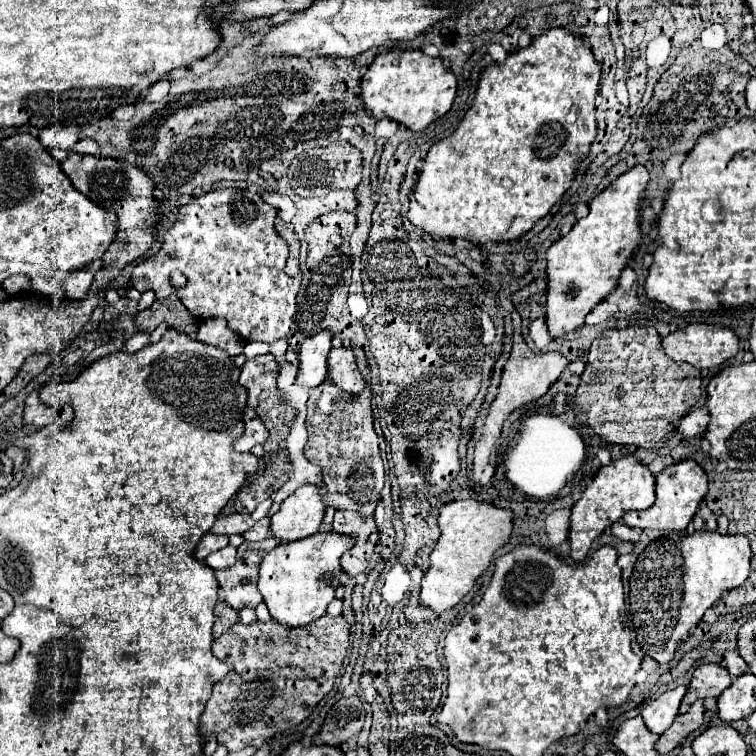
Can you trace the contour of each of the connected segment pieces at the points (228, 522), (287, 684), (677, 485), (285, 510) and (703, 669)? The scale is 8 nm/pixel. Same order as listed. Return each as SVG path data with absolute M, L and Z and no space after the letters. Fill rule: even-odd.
M232 513L232 515L220 515L216 519L216 523L212 525L212 533L218 533L218 535L242 535L244 531L248 531L250 527L254 525L254 519L248 515L248 513Z
M328 615L320 617L316 623L308 627L298 627L298 629L282 627L276 621L232 625L232 629L228 629L212 643L212 653L218 659L222 659L230 671L214 685L212 697L206 703L206 711L200 723L202 739L208 741L208 737L214 735L216 741L224 743L228 751L238 751L248 745L258 749L266 739L300 725L304 719L312 715L318 701L330 693L334 679L342 669L342 661L348 653L348 645L350 645L348 635L350 635L350 625L346 623L346 619L328 617Z
M688 459L688 461L668 465L664 471L660 471L656 475L656 501L654 501L654 505L646 511L624 513L622 523L626 523L628 527L638 527L638 529L684 531L688 527L688 523L692 521L694 513L698 511L698 505L706 493L708 493L708 479L696 461Z
M304 485L282 503L278 513L270 517L270 533L282 543L314 535L320 531L324 511L326 507L322 503L320 489L314 485Z
M704 663L696 667L692 681L688 685L688 691L682 699L680 713L686 713L688 707L696 699L706 699L706 697L718 697L726 687L730 687L730 673L718 665L718 663Z

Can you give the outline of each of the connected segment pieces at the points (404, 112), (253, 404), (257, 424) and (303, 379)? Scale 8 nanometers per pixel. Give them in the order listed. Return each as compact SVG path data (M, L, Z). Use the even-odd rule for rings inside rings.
M398 47L380 53L372 65L368 67L366 75L362 77L360 83L360 99L364 103L364 107L376 117L376 119L392 119L400 125L406 125L410 131L422 131L426 129L434 119L442 117L450 107L452 101L456 97L456 77L450 69L444 67L440 57L428 57L422 51L402 51Z
M270 353L248 359L244 363L242 373L240 373L240 385L248 389L246 405L250 409L258 407L258 397L262 391L276 389L276 377L278 377L278 365Z
M254 417L244 425L244 433L242 433L242 437L238 437L234 441L234 449L236 451L250 451L254 445L264 443L266 437L268 437L266 427L262 425L262 421L258 417Z
M320 331L302 343L296 385L312 389L326 379L326 357L330 351L330 339L332 337L328 331Z

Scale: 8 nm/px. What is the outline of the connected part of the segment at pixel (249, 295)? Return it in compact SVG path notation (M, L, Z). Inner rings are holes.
M218 189L200 197L192 197L186 205L178 209L178 219L164 235L160 251L134 267L132 283L140 293L154 291L156 299L164 299L166 295L176 293L184 307L198 319L224 317L228 321L228 327L244 343L274 343L278 339L284 339L292 323L300 279L292 279L284 273L288 245L274 229L274 217L276 209L262 201L260 195L254 195L246 189ZM174 269L180 269L188 279L188 283L180 289L172 287L170 283L170 273Z

